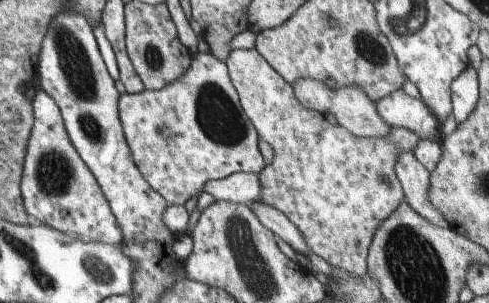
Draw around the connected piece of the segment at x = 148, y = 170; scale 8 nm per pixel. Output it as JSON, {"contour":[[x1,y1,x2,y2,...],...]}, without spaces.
{"contour":[[209,52,194,53,188,69,162,89,120,94,118,117,136,169,168,206,185,205,188,199,197,198,206,181,221,180,236,172,258,174,265,166,258,149,259,137,240,107,225,61,218,61]]}

